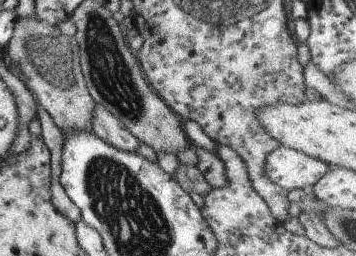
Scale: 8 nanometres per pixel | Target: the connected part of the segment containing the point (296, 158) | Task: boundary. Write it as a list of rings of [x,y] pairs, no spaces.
[[[279,145],[264,161],[268,180],[287,192],[313,187],[329,169],[326,163],[284,145]]]

